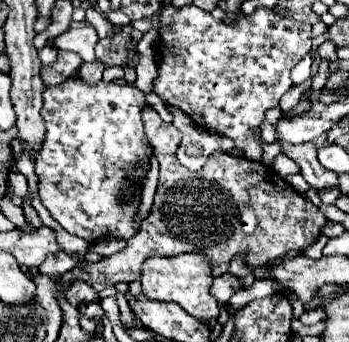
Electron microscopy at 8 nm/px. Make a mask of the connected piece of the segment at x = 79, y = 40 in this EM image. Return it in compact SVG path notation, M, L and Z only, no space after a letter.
M72 26L60 36L52 40L52 48L56 50L68 50L68 52L78 52L84 62L94 60L94 46L98 42L98 34L92 26Z

